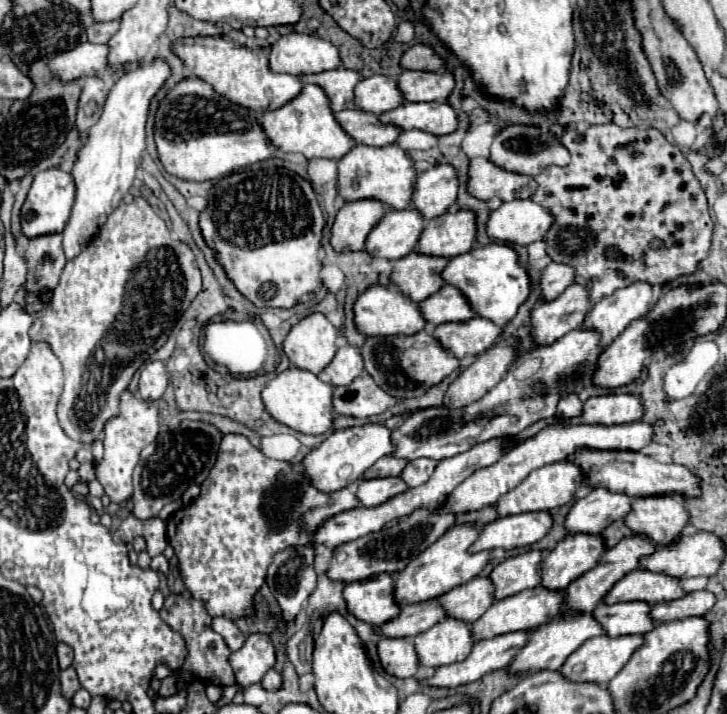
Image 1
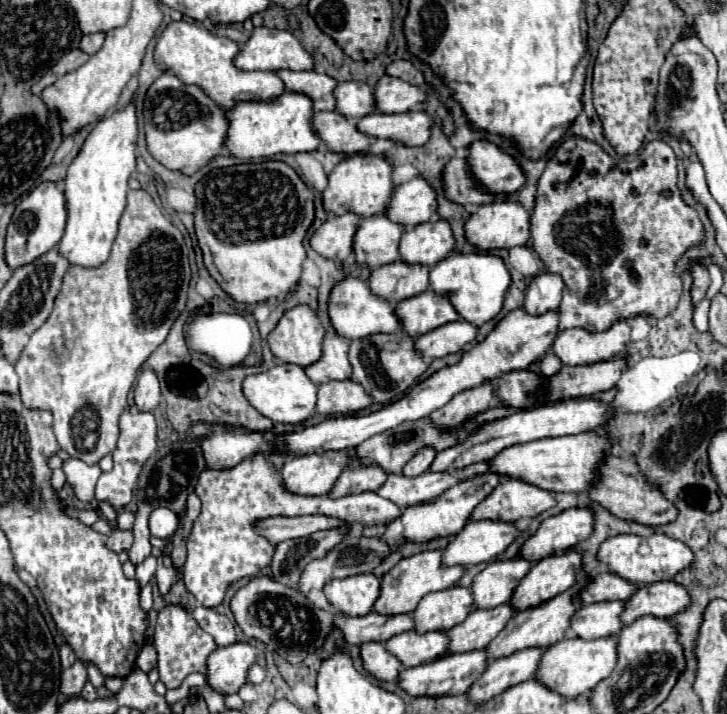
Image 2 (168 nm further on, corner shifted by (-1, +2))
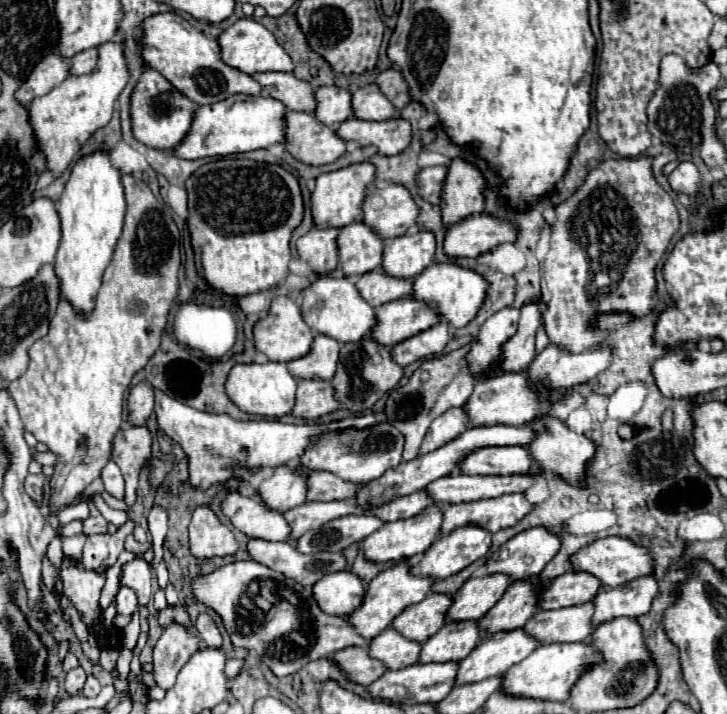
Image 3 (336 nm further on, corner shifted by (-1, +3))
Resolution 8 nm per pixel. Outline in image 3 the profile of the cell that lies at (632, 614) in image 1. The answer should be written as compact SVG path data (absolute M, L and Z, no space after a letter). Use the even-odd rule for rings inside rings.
M592 603L554 611L538 611L524 627L528 627L532 635L540 635L544 643L586 641L592 637L596 629L596 625L592 623L592 615L594 615Z

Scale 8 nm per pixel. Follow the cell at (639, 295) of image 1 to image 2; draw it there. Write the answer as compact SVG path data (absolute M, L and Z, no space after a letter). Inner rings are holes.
M616 322L610 330L600 332L600 334L590 334L584 328L572 328L572 330L564 330L556 336L554 344L552 344L552 352L560 358L562 364L596 364L600 360L612 360L612 356L620 356L626 346L630 342L630 326L628 322Z

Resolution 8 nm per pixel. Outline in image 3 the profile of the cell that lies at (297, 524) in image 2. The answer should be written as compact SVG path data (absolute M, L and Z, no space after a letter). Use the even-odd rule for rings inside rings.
M228 487L226 489L222 511L236 529L262 541L288 541L292 529L280 511L266 507L266 503L258 499L242 497L236 495L236 491L230 491Z

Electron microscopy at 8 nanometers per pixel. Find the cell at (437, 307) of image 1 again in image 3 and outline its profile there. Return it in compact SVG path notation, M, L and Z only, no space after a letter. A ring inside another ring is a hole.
M412 295L380 305L376 315L380 315L380 327L376 327L376 335L370 337L388 347L394 347L400 341L410 339L442 321L438 311Z

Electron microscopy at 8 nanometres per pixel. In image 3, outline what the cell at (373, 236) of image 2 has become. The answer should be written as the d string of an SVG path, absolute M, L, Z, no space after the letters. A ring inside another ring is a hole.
M364 221L340 229L340 269L346 277L382 267L384 239Z

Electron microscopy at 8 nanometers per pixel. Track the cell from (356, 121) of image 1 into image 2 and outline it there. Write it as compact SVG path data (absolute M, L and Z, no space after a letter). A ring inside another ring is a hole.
M316 112L312 116L312 128L320 132L320 140L330 152L338 154L356 154L364 152L374 138L362 134L356 124L336 112Z

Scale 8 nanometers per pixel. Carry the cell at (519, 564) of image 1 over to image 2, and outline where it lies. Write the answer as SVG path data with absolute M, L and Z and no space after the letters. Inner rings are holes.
M520 558L488 564L472 580L472 604L476 604L476 608L496 608L496 604L506 604L530 566L528 560Z

